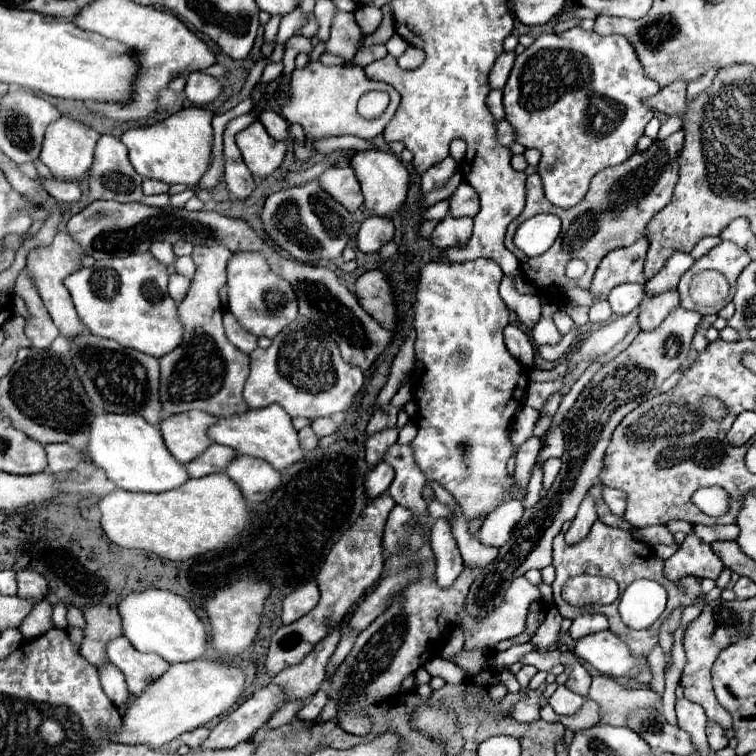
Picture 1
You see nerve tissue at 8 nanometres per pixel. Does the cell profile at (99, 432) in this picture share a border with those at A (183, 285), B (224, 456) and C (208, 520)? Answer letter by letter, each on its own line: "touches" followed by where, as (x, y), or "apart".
A: apart
B: touches (186, 471)
C: touches (151, 492)

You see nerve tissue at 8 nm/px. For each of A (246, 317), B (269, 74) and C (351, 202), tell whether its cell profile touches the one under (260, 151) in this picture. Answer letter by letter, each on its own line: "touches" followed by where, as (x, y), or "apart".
A: apart
B: apart
C: apart

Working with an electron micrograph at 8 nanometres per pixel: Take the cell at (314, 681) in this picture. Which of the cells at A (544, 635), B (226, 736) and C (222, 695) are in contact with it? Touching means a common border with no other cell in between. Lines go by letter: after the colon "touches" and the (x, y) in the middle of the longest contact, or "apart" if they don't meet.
A: apart
B: touches (282, 688)
C: apart

